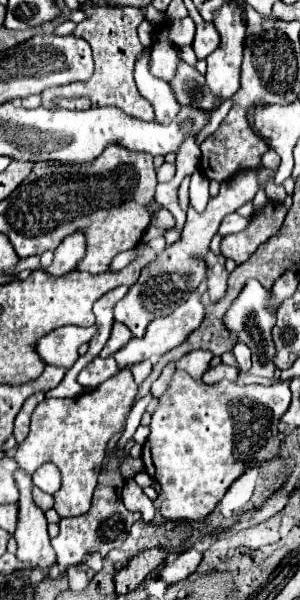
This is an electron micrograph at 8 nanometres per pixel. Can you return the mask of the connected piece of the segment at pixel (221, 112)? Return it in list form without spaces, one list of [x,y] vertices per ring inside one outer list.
[[[227,99],[219,105],[211,114],[208,124],[202,129],[202,131],[196,137],[196,143],[200,144],[210,135],[212,135],[219,128],[221,121],[227,116],[230,108],[232,108],[232,99]]]

